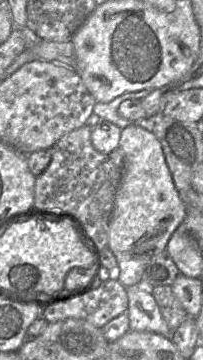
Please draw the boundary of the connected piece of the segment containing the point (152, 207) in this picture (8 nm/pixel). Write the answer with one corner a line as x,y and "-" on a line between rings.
134,124
128,125
121,130
119,149
124,157
123,176
109,223
108,247
117,261
113,278
118,279
124,287
130,287
142,282
152,259
166,249
172,234
185,220
186,205
175,187
162,146
153,132

